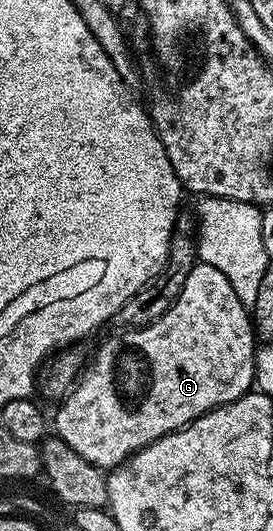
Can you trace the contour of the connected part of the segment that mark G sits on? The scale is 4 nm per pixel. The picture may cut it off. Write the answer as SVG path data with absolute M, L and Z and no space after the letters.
M195 262L184 289L156 322L123 330L123 335L114 335L99 345L94 360L89 360L65 399L57 404L58 412L52 415L53 434L72 445L84 461L113 469L141 447L247 394L256 383L256 332L242 297L220 269L210 263Z

